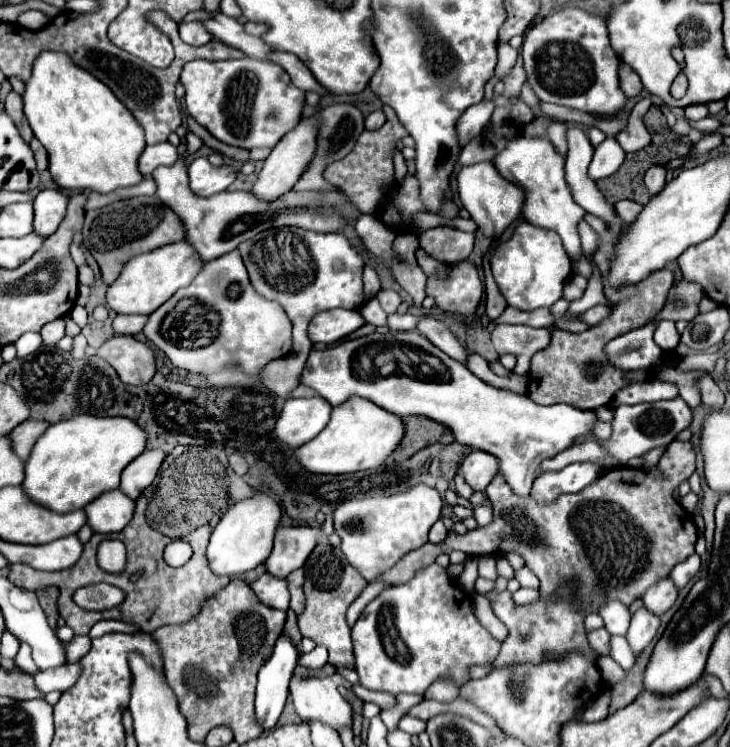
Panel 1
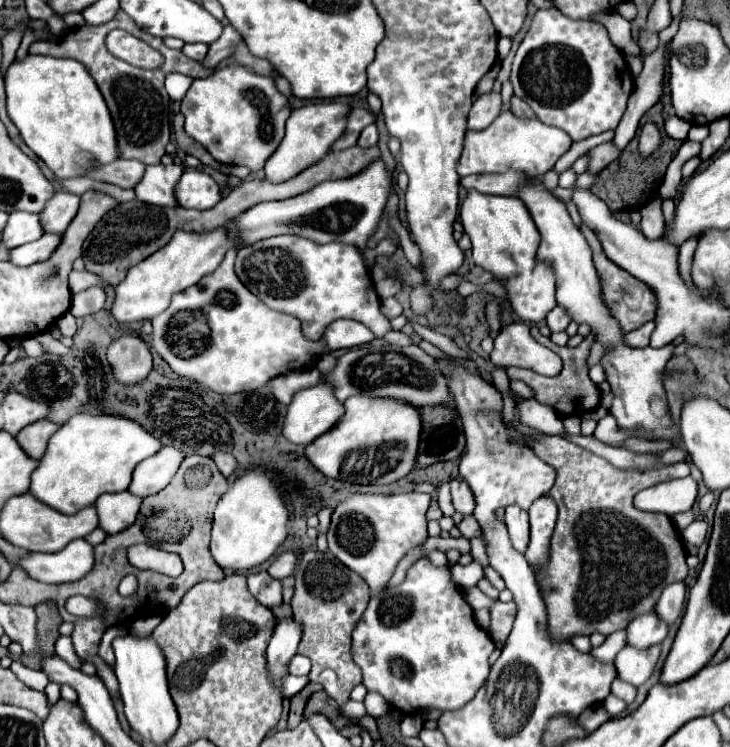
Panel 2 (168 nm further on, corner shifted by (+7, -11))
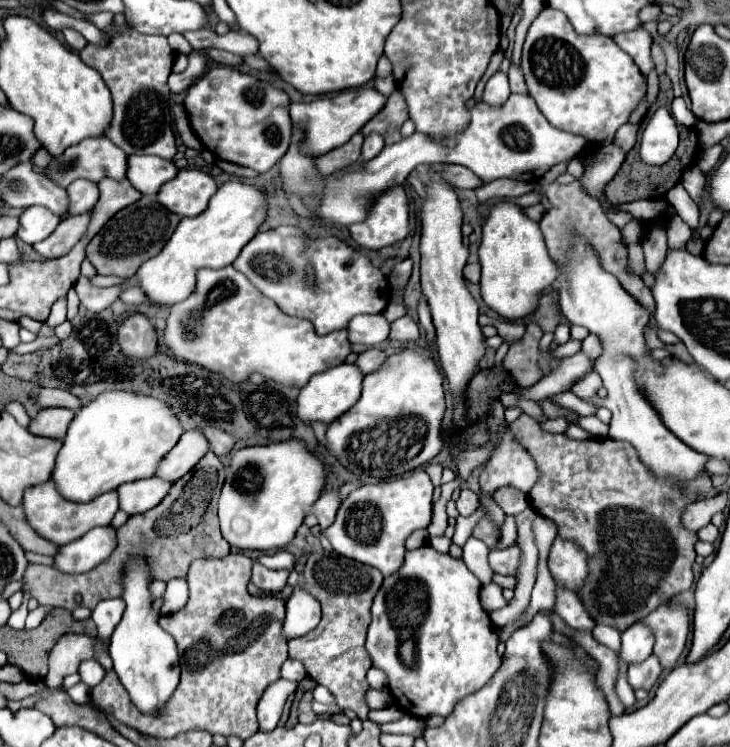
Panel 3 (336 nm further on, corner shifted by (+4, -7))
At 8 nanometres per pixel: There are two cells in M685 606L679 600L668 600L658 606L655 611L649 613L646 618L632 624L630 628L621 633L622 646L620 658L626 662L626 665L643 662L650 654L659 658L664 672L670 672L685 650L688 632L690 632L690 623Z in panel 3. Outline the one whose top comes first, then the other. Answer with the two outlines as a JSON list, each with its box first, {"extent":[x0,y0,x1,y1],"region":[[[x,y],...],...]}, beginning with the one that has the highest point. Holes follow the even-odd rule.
[{"extent":[640,599,690,672],"region":[[[670,599],[668,602],[659,605],[658,608],[649,613],[646,618],[640,620],[641,623],[651,628],[656,638],[652,653],[656,658],[659,658],[664,672],[670,672],[674,669],[677,659],[679,659],[679,656],[681,656],[681,653],[685,650],[688,632],[690,632],[690,623],[687,614],[685,606],[683,606],[679,600]]]},{"extent":[620,621,656,665],"region":[[[641,621],[624,630],[621,636],[620,658],[626,662],[626,665],[643,662],[652,654],[656,638],[651,628]]]}]

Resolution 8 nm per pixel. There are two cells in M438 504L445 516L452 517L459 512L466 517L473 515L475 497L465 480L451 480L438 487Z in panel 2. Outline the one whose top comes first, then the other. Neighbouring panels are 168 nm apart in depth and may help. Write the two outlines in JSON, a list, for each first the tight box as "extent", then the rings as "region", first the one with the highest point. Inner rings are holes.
[{"extent":[449,479,475,517],"region":[[[459,479],[451,480],[449,484],[452,493],[452,504],[456,510],[455,512],[459,512],[464,517],[473,515],[475,497],[467,482],[463,479]]]},{"extent":[438,482,456,517],"region":[[[445,482],[438,487],[438,506],[445,516],[452,517],[456,510],[452,504],[452,493],[449,486],[450,484]]]}]

